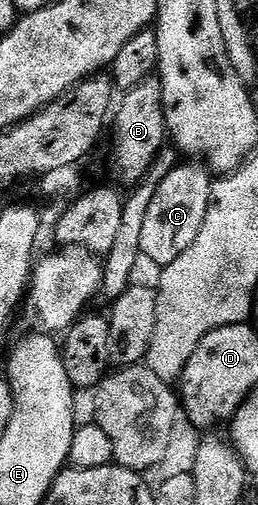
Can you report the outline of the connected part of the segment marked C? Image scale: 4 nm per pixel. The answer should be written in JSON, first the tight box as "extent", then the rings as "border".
{"extent":[140,160,211,268],"border":[[[194,160],[183,161],[175,170],[168,172],[168,176],[164,176],[164,180],[157,187],[156,196],[152,198],[152,204],[148,206],[148,213],[144,216],[144,229],[140,235],[143,259],[151,258],[156,264],[155,267],[161,268],[172,264],[186,251],[188,244],[192,244],[192,240],[196,240],[196,236],[204,224],[204,216],[208,212],[210,203],[211,185],[211,171]]]}

